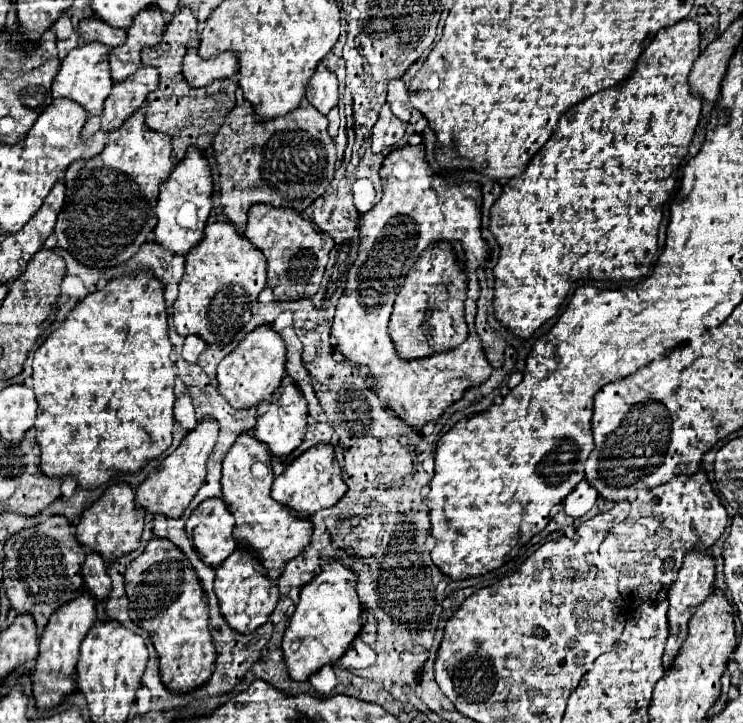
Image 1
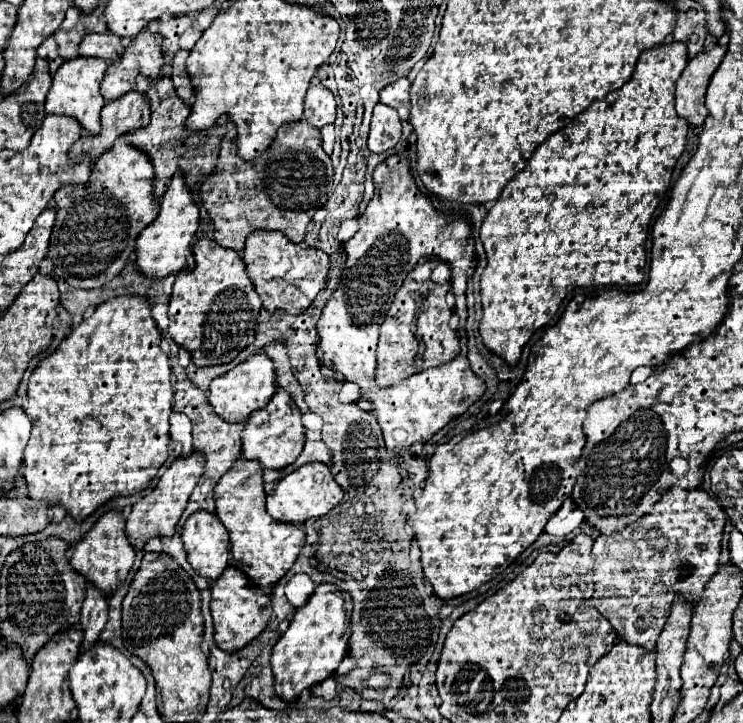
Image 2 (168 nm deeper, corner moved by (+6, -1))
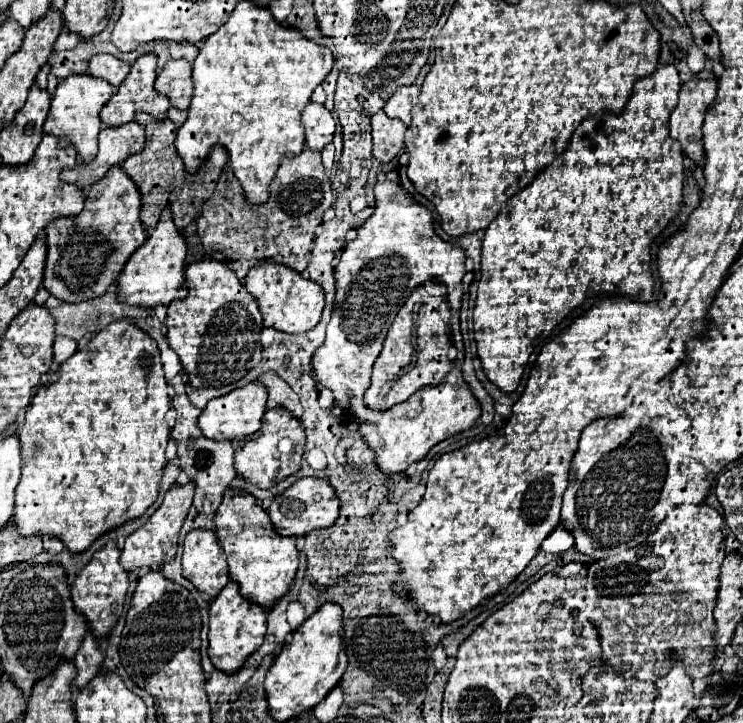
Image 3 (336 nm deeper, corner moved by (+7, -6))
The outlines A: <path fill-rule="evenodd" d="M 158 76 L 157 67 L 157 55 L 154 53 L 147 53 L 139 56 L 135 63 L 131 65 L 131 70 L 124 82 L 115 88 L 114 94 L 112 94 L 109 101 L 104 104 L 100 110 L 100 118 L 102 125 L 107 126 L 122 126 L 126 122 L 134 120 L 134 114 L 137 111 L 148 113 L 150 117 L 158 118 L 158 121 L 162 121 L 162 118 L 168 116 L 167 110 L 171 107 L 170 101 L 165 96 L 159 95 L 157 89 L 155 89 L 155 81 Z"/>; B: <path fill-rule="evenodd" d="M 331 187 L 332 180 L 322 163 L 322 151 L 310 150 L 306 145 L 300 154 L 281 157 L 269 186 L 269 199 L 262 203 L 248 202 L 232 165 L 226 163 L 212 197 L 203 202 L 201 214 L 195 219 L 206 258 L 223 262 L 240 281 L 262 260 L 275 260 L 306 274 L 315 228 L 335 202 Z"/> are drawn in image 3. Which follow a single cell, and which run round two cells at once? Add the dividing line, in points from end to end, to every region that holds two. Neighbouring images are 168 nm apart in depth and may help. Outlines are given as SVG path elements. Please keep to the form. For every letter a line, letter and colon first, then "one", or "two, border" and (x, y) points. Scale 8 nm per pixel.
A: one
B: one

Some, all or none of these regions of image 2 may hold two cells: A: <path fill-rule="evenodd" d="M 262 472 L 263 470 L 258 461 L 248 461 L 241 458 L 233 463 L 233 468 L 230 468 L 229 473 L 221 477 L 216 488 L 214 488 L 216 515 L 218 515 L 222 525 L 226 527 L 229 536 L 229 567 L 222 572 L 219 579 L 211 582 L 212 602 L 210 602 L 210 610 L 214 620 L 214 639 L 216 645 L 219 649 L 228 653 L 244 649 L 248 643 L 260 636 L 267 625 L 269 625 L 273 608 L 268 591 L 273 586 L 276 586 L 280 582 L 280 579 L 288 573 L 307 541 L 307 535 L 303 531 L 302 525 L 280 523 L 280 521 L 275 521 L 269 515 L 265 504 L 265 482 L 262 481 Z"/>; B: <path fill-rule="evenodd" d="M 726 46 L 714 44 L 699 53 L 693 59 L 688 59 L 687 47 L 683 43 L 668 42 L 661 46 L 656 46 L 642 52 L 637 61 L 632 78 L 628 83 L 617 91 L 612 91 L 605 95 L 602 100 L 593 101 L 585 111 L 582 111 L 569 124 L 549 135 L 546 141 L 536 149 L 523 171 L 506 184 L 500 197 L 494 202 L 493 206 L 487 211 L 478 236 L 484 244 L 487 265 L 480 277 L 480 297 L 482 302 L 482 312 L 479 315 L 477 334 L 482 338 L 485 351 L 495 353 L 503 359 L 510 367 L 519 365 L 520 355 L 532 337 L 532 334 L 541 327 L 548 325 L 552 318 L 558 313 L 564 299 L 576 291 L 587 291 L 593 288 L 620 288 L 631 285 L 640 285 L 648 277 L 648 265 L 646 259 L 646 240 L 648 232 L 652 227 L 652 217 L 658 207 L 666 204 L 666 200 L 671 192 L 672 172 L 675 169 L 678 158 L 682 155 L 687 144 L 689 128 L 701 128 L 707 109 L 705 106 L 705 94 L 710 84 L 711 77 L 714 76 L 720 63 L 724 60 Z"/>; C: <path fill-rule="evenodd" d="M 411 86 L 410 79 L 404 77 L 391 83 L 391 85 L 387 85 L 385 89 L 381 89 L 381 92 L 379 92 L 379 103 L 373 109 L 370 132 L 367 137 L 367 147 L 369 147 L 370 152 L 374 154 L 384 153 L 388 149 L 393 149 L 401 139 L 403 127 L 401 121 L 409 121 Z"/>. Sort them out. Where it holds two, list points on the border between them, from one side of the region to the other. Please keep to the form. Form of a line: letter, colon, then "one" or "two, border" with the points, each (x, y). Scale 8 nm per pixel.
A: two, border (229, 566), (238, 568), (255, 586), (267, 591)
B: two, border (688, 59), (675, 83), (674, 108), (676, 114), (683, 118), (690, 126)
C: two, border (379, 103), (391, 106), (401, 120)

